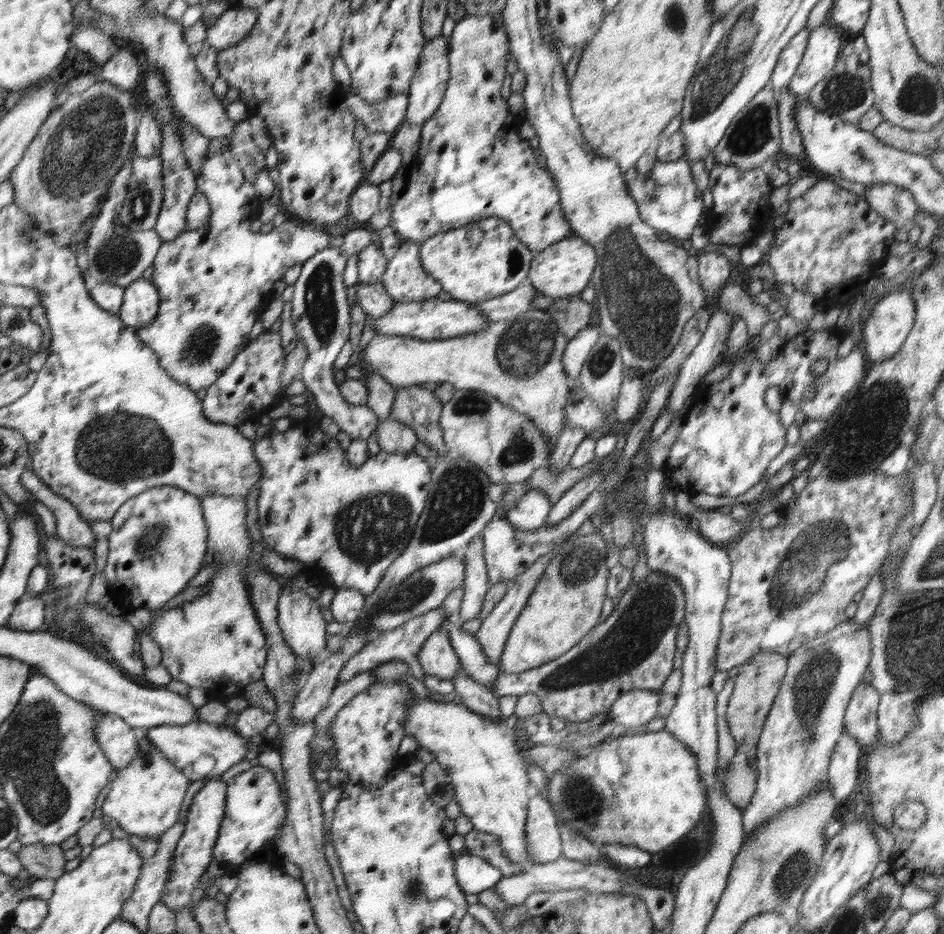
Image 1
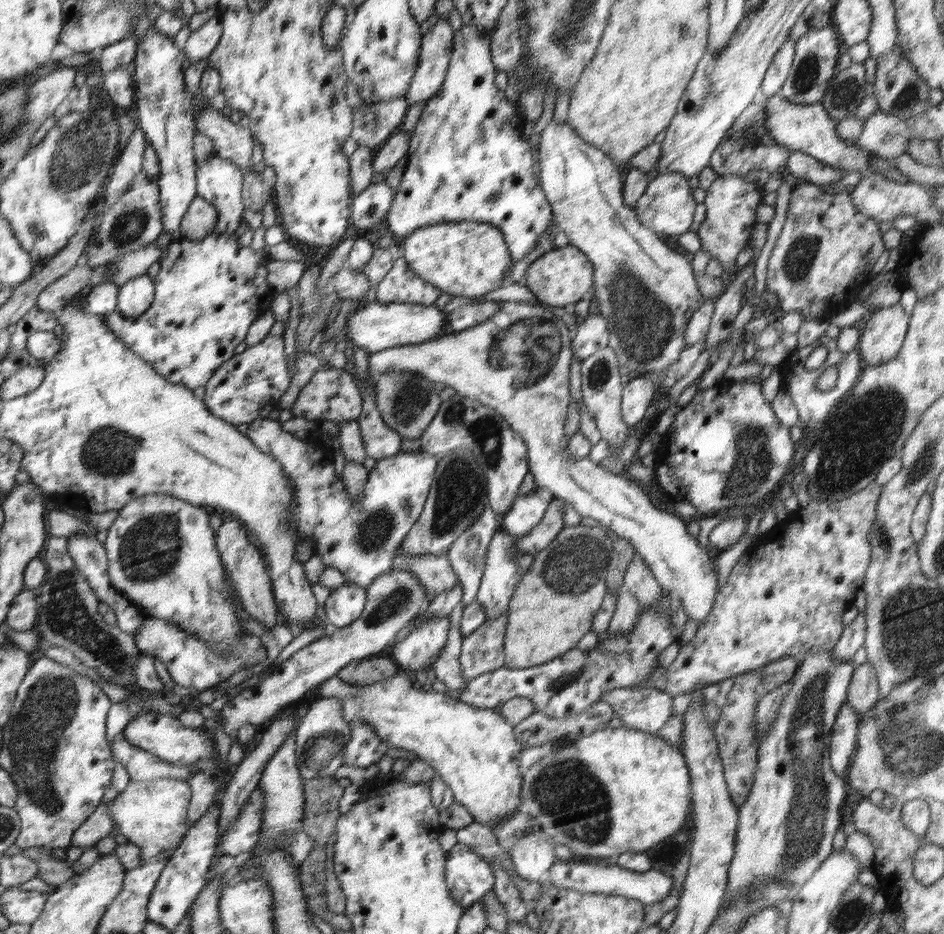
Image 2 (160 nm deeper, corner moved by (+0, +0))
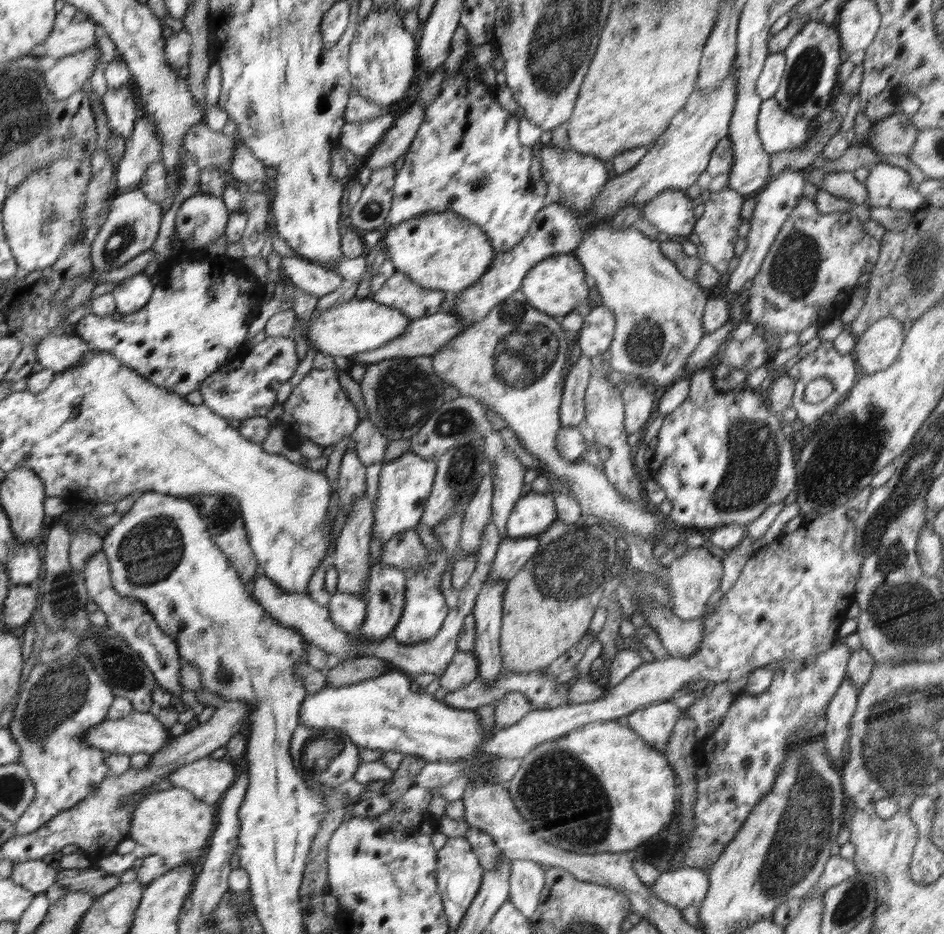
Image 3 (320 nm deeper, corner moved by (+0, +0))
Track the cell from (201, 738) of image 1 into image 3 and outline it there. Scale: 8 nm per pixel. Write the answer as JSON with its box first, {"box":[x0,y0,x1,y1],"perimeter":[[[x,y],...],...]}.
{"box":[83,711,173,755],"perimeter":[[[132,711],[128,716],[118,720],[104,719],[102,723],[92,727],[83,742],[88,746],[93,746],[98,750],[116,754],[116,755],[136,755],[140,752],[147,754],[156,754],[162,747],[166,747],[171,742],[173,736],[156,716],[149,712]]]}

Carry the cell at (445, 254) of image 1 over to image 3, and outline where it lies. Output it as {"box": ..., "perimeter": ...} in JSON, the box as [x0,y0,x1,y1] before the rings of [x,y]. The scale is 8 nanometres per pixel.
{"box":[384,211,496,295],"perimeter":[[[450,211],[414,216],[396,226],[390,226],[384,231],[384,242],[388,248],[387,257],[393,262],[396,270],[408,275],[419,286],[443,291],[446,295],[456,295],[476,284],[486,274],[496,254],[486,233],[478,225]]]}

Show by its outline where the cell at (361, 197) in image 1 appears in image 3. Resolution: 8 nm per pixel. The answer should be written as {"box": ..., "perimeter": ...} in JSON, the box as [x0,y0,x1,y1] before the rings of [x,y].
{"box":[350,164,396,230],"perimeter":[[[393,164],[372,170],[370,182],[366,184],[360,200],[353,206],[350,222],[356,230],[381,229],[386,225],[390,211],[396,170]]]}

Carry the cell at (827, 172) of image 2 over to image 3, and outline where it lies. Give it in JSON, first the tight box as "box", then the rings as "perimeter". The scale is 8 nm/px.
{"box":[822,171,868,205],"perimeter":[[[832,171],[832,173],[826,173],[822,190],[834,196],[840,196],[842,199],[848,199],[857,205],[868,201],[865,184],[858,182],[850,172],[836,173],[836,171]]]}

